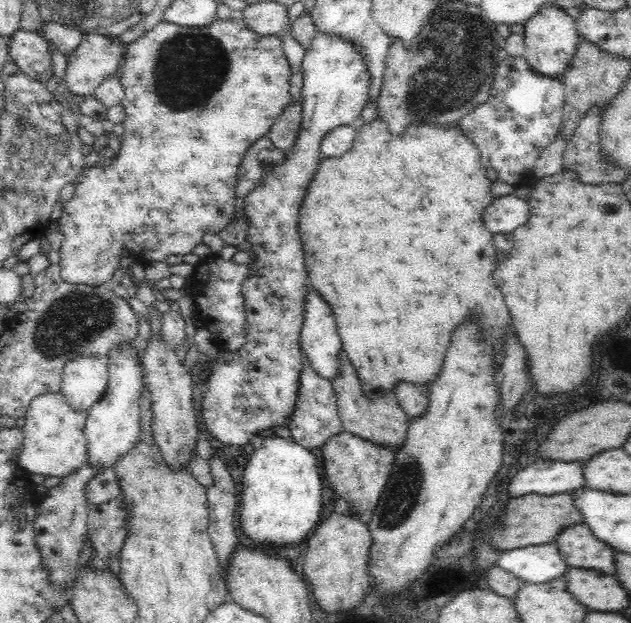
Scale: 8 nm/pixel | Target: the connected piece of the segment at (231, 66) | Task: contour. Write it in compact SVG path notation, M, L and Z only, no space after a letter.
M216 17L210 25L180 26L162 20L153 29L145 32L140 38L126 45L125 55L120 66L119 76L125 89L121 105L125 109L123 119L123 134L121 146L113 162L106 168L104 175L92 175L90 169L84 168L83 173L73 182L74 195L64 204L64 213L54 225L54 228L64 235L60 249L60 273L68 284L86 284L89 286L110 285L110 279L118 269L116 253L98 253L98 251L116 251L116 245L130 245L134 248L138 263L143 265L150 262L165 260L168 255L186 255L192 253L196 245L203 243L207 234L216 234L235 219L237 174L243 155L247 149L262 136L266 136L278 115L290 100L290 62L285 56L281 39L277 35L256 33L247 26L244 18L234 21L223 21Z

